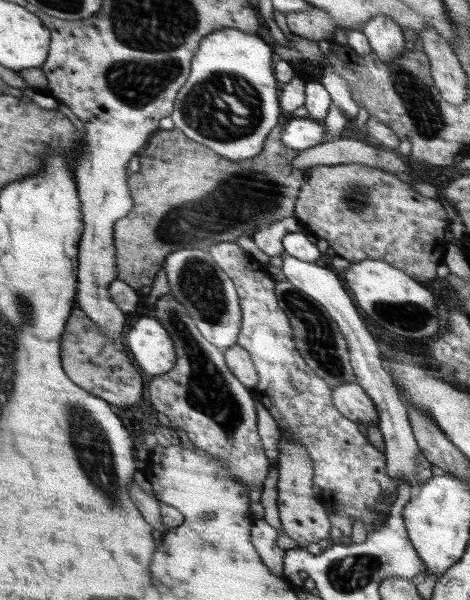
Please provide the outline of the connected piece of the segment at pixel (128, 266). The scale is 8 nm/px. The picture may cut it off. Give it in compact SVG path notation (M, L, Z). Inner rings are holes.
M276 126L266 138L262 152L245 162L231 162L227 158L221 158L222 155L203 144L197 144L175 127L171 130L159 130L146 149L137 155L140 168L130 178L134 208L114 226L117 279L137 291L138 288L153 284L155 274L159 272L163 262L166 262L165 258L177 249L208 249L209 245L234 242L243 235L252 237L261 228L269 227L277 220L294 214L298 194L311 172L292 165L299 151L284 145L284 129L285 126Z

